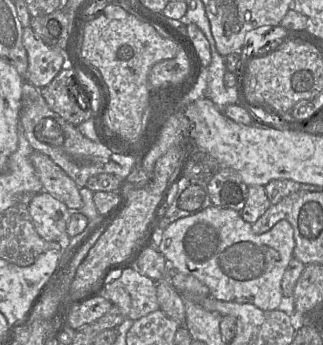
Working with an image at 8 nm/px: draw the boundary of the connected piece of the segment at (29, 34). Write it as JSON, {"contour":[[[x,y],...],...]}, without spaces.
{"contour":[[[31,26],[23,27],[22,42],[27,52],[28,70],[26,80],[38,88],[48,85],[60,72],[65,63],[63,49],[53,49],[45,44]]]}

